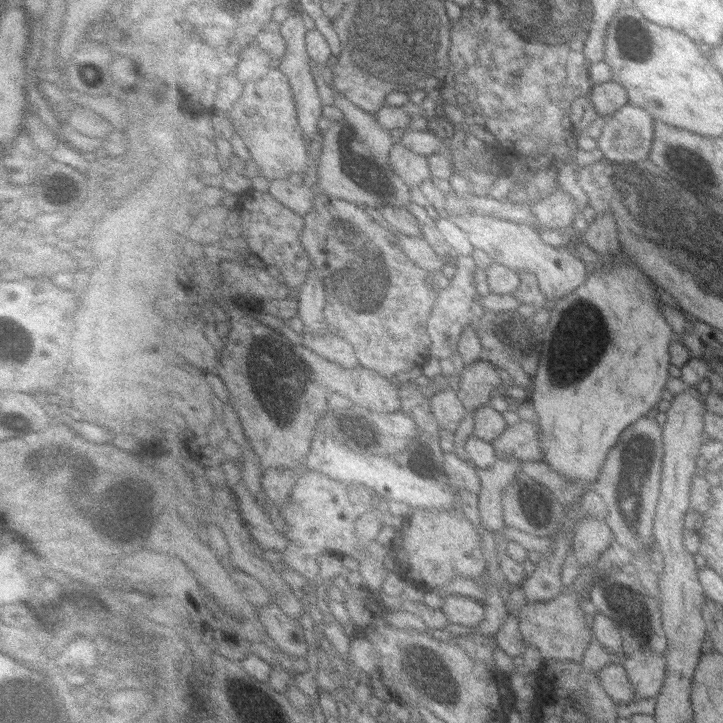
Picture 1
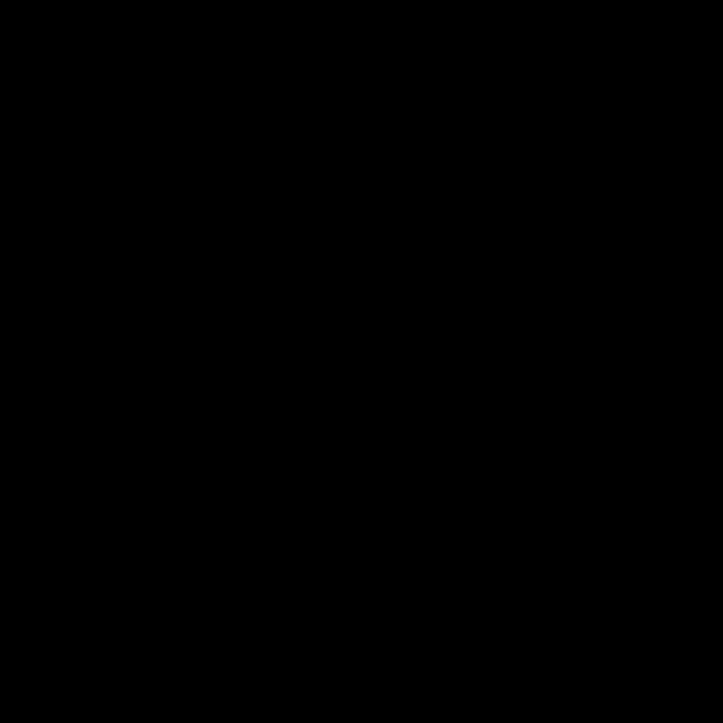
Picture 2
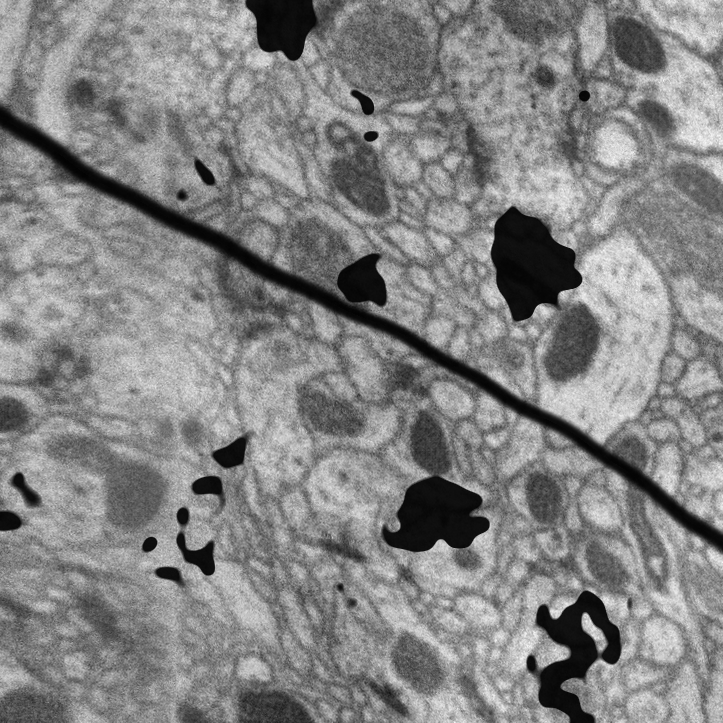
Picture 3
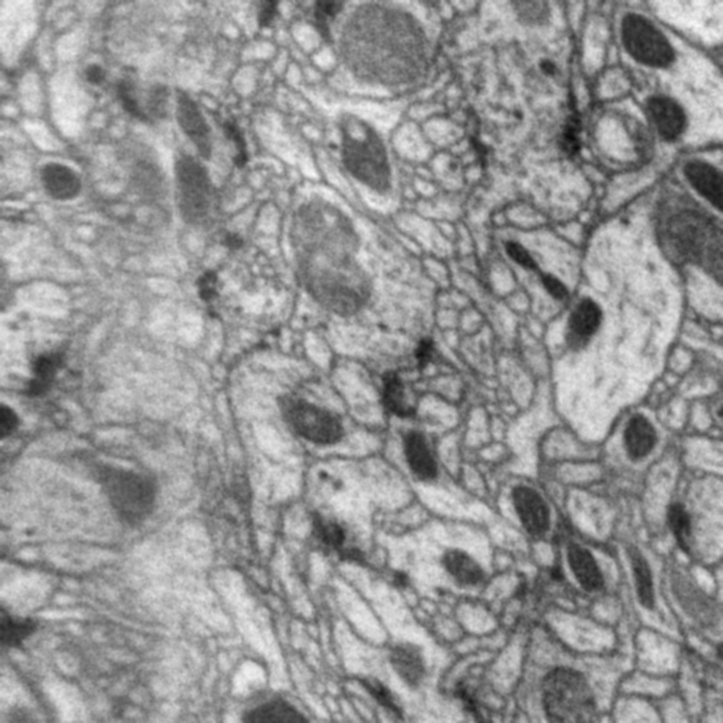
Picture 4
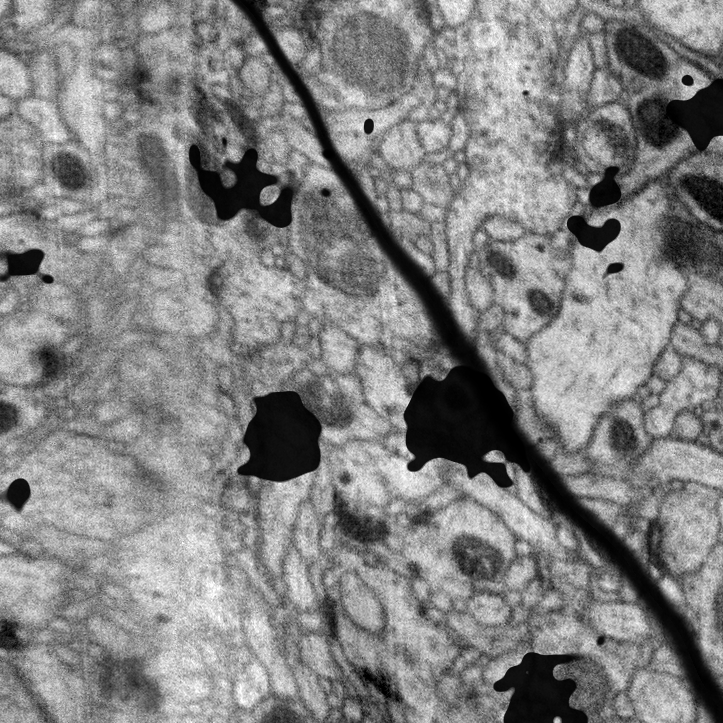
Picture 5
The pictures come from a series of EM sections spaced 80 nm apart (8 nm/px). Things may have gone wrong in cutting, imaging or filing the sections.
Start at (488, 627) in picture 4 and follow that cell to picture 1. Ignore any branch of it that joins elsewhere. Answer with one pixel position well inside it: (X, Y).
(463, 611)

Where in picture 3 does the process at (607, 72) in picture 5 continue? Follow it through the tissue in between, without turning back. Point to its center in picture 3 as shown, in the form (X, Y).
(600, 95)

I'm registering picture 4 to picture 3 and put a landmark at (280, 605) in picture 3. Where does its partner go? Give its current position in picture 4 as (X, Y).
(277, 609)

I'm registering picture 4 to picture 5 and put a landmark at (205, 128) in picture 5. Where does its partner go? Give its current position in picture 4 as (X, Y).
(193, 137)

